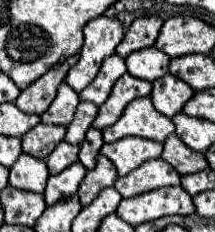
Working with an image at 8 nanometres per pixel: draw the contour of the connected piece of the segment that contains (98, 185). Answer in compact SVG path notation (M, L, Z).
M97 156L97 166L93 170L89 170L83 178L83 184L79 184L79 200L81 206L87 206L89 202L95 200L95 196L107 188L113 186L113 182L117 180L117 170L113 168L113 164L109 164L109 160L105 160L105 156Z

